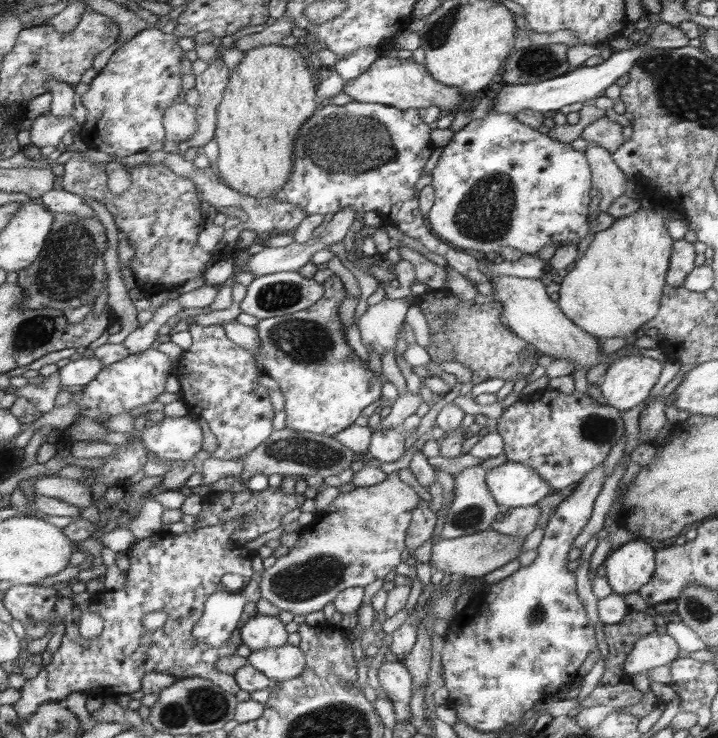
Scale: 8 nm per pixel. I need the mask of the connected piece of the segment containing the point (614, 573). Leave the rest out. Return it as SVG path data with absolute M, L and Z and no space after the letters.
M634 538L613 548L603 564L606 580L613 592L626 596L630 592L638 592L653 578L656 550L644 538Z

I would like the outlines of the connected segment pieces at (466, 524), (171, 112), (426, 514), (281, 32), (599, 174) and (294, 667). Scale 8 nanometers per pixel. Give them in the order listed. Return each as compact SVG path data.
M481 465L469 466L454 478L454 501L446 516L440 538L458 538L459 536L488 530L492 522L501 514L502 507L492 497L485 478L487 471Z
M182 97L174 99L174 103L166 109L166 140L183 141L196 131L195 108L186 103Z
M419 500L416 511L413 512L412 526L405 540L405 557L414 556L415 549L432 537L437 521L437 513L430 510L430 505Z
M284 14L282 18L278 18L271 25L266 26L263 32L244 36L237 43L234 42L231 47L237 47L244 52L254 47L279 45L283 38L292 35L294 26L296 26L295 22Z
M588 142L586 158L588 158L588 164L590 164L592 188L597 188L599 193L602 194L598 212L605 212L616 198L626 195L626 174L614 162L612 153L594 142Z
M289 645L252 652L247 659L250 665L268 676L273 683L298 677L306 667L302 650Z

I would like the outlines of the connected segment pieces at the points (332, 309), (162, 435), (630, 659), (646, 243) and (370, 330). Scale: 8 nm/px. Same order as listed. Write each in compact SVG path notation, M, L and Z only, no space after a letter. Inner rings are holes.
M334 274L321 283L325 286L324 298L312 307L292 315L274 316L258 322L255 327L262 346L256 354L256 360L263 375L276 380L280 391L286 397L286 428L334 437L355 424L356 418L363 414L362 410L382 396L384 378L376 376L367 362L362 360L362 356L354 351L354 344L350 344L350 336L346 335L344 322L340 321L340 304L350 298L350 288L346 288L346 280Z
M164 418L160 422L149 422L140 430L140 438L154 456L170 460L190 460L202 450L202 430L192 418Z
M666 631L646 634L634 644L624 661L624 677L631 679L635 674L647 672L656 666L666 666L679 658L679 645Z
M646 203L641 206L636 213L616 219L610 227L595 233L594 240L592 240L592 243L586 248L586 250L584 250L582 256L580 256L580 258L578 258L578 260L576 260L576 262L568 269L566 276L559 279L560 289L559 298L557 300L558 306L562 308L562 312L564 312L567 317L570 317L570 320L574 321L574 324L577 324L578 327L582 327L584 331L598 339L612 338L615 336L626 338L628 335L634 333L636 328L644 328L645 324L650 322L650 320L658 314L658 311L661 308L661 298L662 294L664 294L664 288L668 286L668 264L671 263L668 262L668 260L672 260L673 244L674 240L670 238L664 220L656 214L652 204Z
M405 298L383 299L368 309L357 321L361 342L382 356L386 349L394 349L410 302Z

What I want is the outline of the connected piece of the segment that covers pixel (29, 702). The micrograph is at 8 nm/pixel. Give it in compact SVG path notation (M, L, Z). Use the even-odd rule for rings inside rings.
M230 521L225 524L216 524L216 526L208 526L206 528L199 528L196 530L188 530L185 533L182 534L166 534L166 533L156 533L152 536L149 536L148 538L141 538L136 539L136 542L131 546L131 549L127 552L129 561L130 561L130 567L125 572L126 573L126 583L121 590L104 590L101 593L97 593L94 595L91 599L90 606L88 606L88 610L91 610L94 612L94 614L100 615L104 623L104 629L102 629L102 633L98 635L98 637L94 637L91 640L85 640L82 635L78 632L78 624L80 620L80 609L78 607L74 606L74 610L70 610L70 600L64 600L64 602L68 602L66 606L64 606L64 610L61 611L60 616L62 620L62 624L65 626L65 634L62 637L62 644L60 644L60 647L58 650L55 651L54 654L52 654L52 662L48 665L43 665L43 668L36 676L33 678L26 678L24 681L24 685L19 689L20 690L20 699L13 704L14 710L18 713L19 718L26 718L26 716L32 716L42 704L46 704L46 702L57 702L62 701L68 694L72 694L72 692L83 692L87 693L90 696L98 696L98 697L115 697L119 694L130 694L131 692L136 692L137 690L140 690L142 688L142 678L148 672L160 672L164 674L170 674L170 676L174 676L174 678L179 679L185 679L185 678L194 678L194 677L200 677L204 678L206 680L212 681L214 684L217 684L218 686L221 686L222 689L232 693L236 694L238 691L241 690L240 685L237 683L236 678L234 678L233 674L228 673L222 673L220 671L216 671L216 663L220 658L224 658L226 656L234 656L237 654L237 649L241 647L242 640L241 640L241 632L237 630L234 634L232 634L229 638L229 640L221 647L221 648L213 648L212 646L209 646L205 643L198 643L196 638L192 635L192 628L198 622L199 618L202 616L202 612L204 611L204 602L206 602L206 599L211 595L214 594L214 592L220 592L220 590L228 590L223 584L222 584L222 576L226 576L226 574L238 574L238 576L242 576L244 586L248 586L250 579L253 578L253 569L252 569L252 559L255 555L255 552L252 550L246 550L246 552L242 552L242 548L236 548L235 542L232 540L232 536L234 534L234 531L236 531L236 527L240 525L240 521ZM152 612L166 612L168 614L168 619L166 619L166 623L162 625L162 627L150 631L142 625L142 618L146 616L146 614L152 614Z

